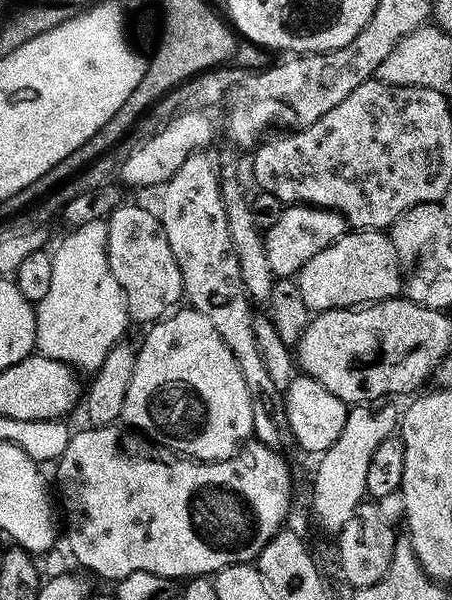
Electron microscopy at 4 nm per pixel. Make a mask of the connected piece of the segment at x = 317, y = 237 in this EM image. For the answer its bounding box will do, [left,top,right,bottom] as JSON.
[263,205,349,278]

